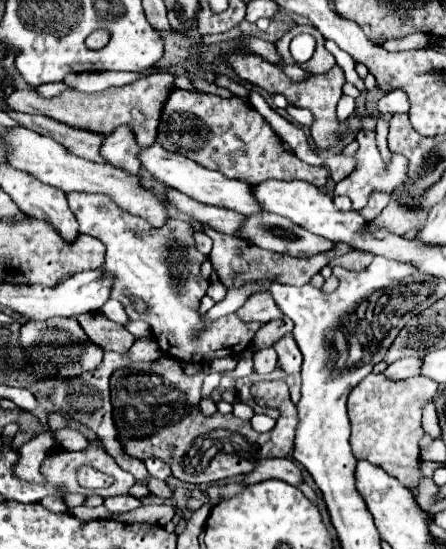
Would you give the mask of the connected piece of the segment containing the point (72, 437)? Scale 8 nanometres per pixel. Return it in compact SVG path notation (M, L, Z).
M56 430L56 440L66 448L66 450L76 450L76 452L82 452L82 450L88 450L90 442L78 432L78 430Z

